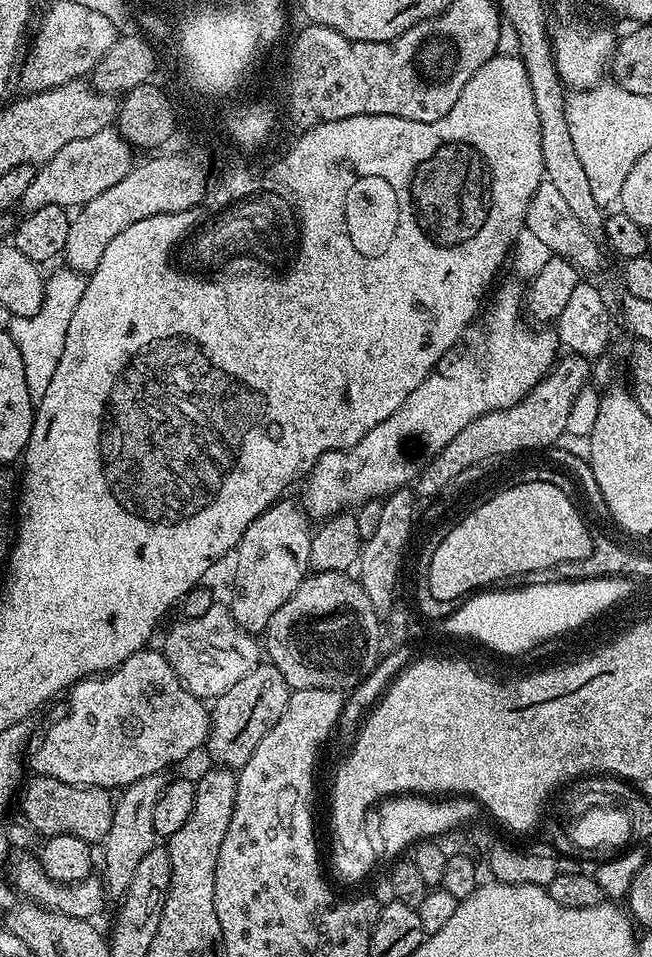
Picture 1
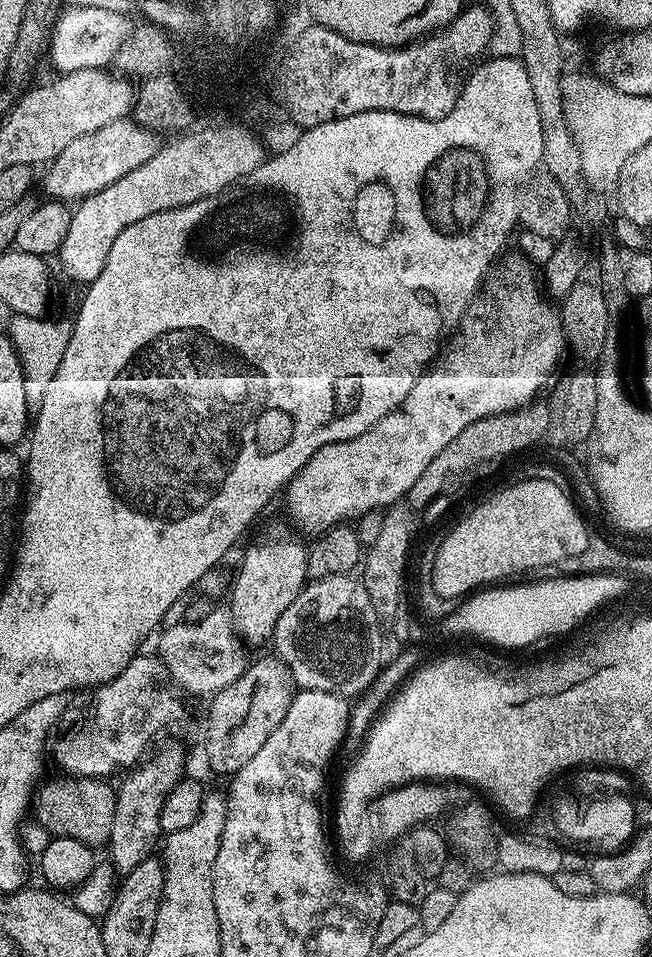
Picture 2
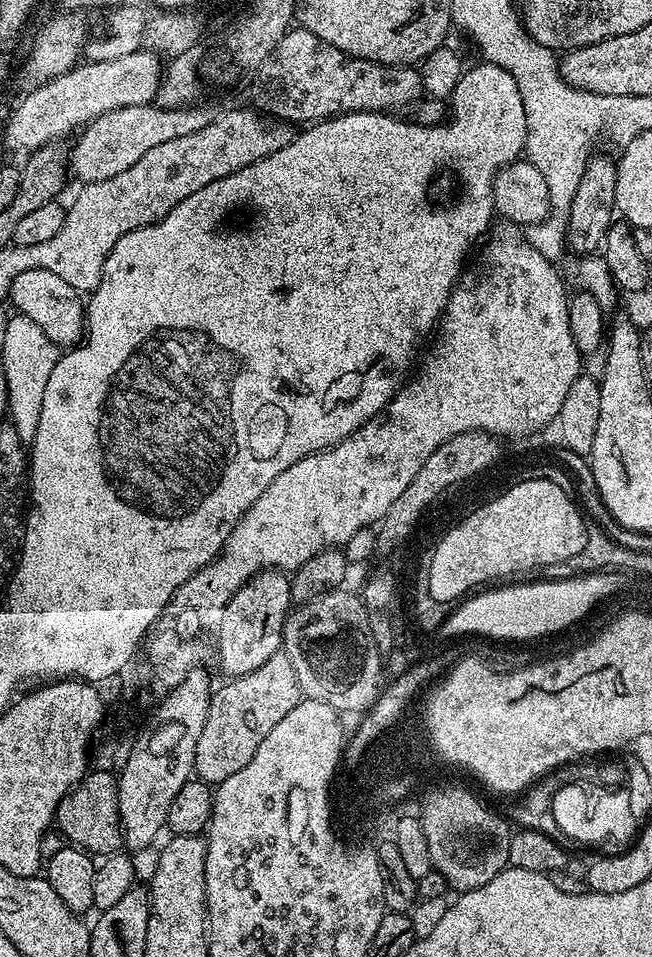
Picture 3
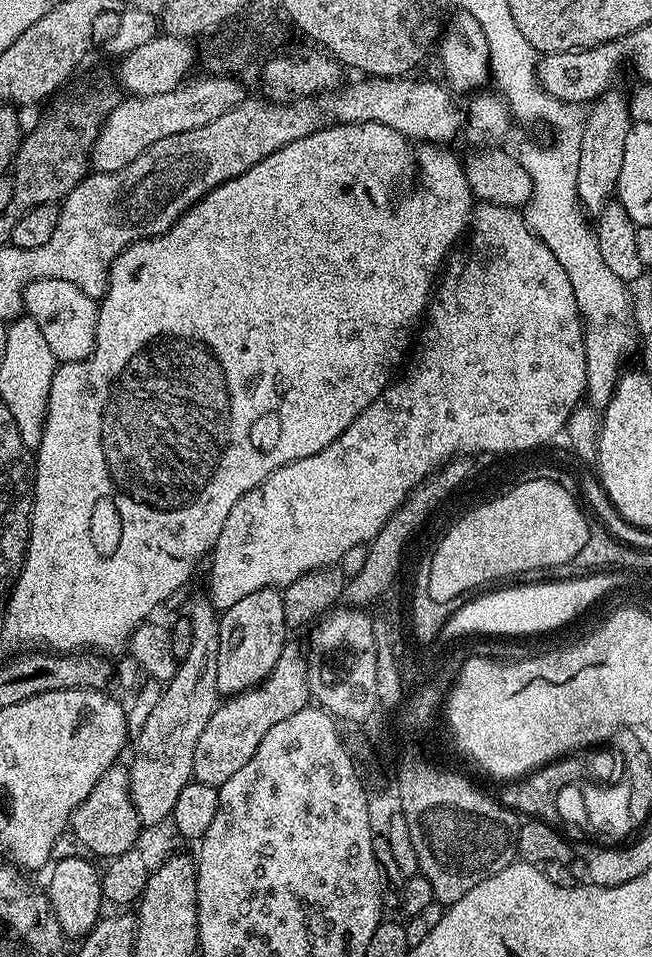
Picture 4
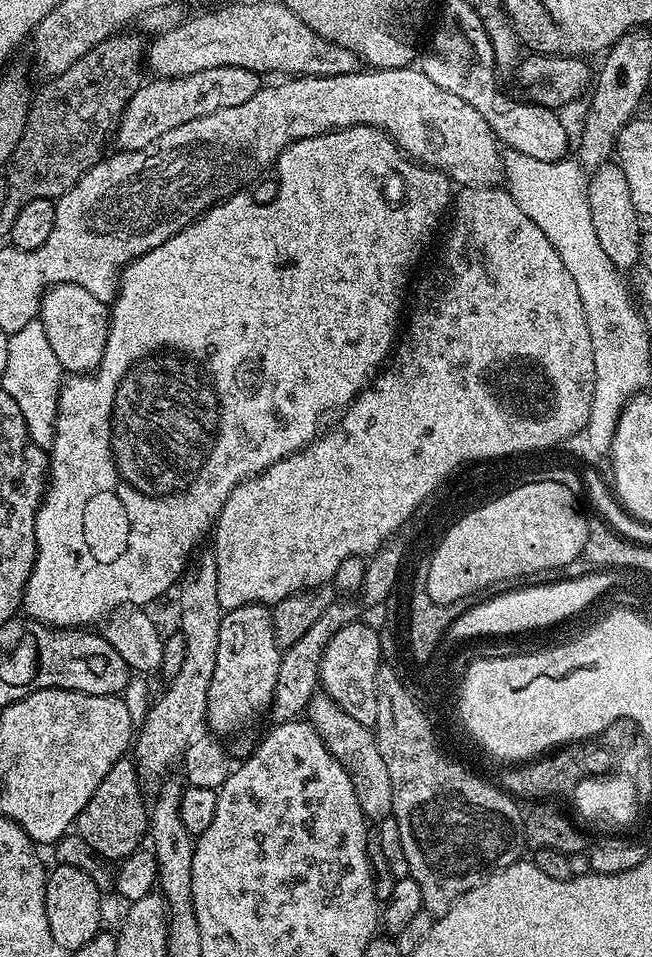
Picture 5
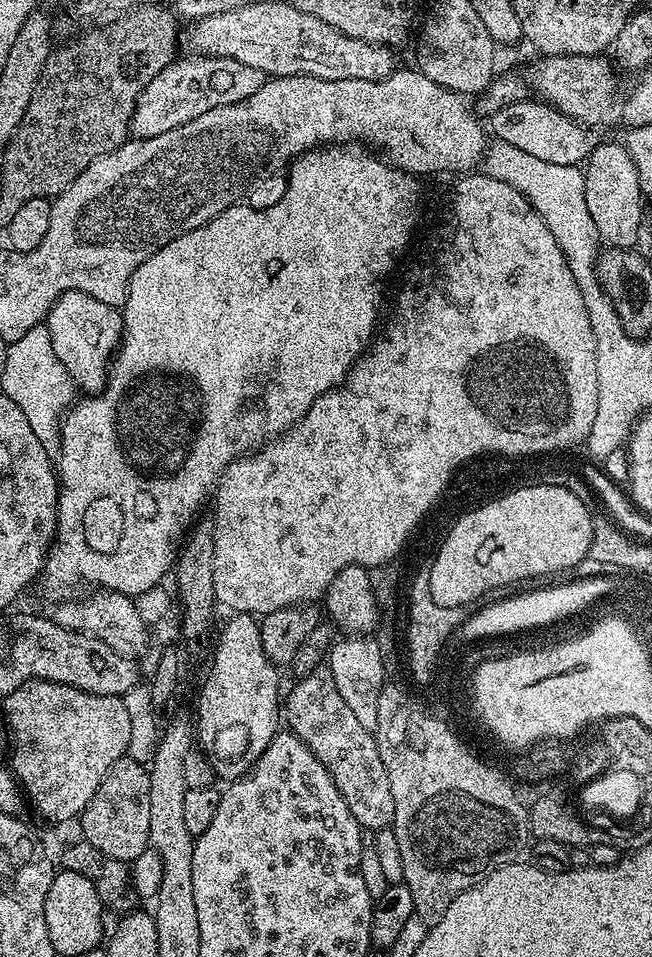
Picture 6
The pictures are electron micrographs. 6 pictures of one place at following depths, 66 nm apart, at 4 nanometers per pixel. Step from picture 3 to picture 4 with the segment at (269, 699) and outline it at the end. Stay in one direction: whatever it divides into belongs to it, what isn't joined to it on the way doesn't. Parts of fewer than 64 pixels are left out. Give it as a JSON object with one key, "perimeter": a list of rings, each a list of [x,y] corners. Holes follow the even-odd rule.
{"perimeter":[[[292,642],[285,643],[276,668],[259,686],[247,688],[217,704],[210,722],[206,722],[206,730],[202,730],[202,735],[198,737],[198,746],[194,746],[192,779],[219,788],[226,778],[238,774],[238,770],[254,758],[258,742],[266,738],[273,726],[278,726],[282,718],[290,718],[290,714],[298,714],[298,710],[309,707],[309,704],[308,657],[305,649],[295,648]]]}

